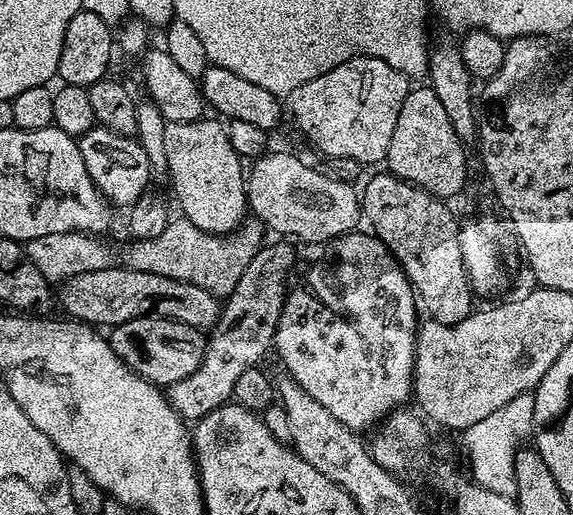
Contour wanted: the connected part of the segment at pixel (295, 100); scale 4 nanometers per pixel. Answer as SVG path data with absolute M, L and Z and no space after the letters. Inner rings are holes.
M364 55L343 61L331 73L299 85L295 93L287 96L287 111L293 114L298 129L322 151L322 156L351 157L351 161L362 165L380 164L410 90L410 80L404 73L391 69L387 61Z

